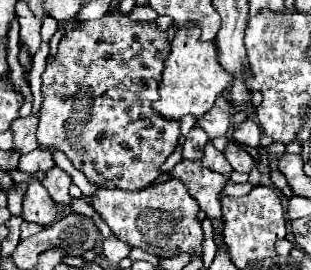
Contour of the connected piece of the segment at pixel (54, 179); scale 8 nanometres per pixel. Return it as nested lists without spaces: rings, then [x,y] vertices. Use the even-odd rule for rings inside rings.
[[[52,167],[52,169],[46,173],[46,179],[42,181],[42,185],[48,189],[50,197],[52,197],[56,203],[68,205],[68,207],[72,207],[72,211],[78,211],[78,213],[88,215],[90,219],[94,219],[94,221],[100,225],[98,229],[100,229],[104,239],[109,238],[113,234],[110,227],[106,225],[106,221],[102,221],[102,219],[98,217],[98,213],[94,213],[94,209],[90,209],[90,205],[88,205],[86,201],[74,199],[74,197],[68,193],[68,189],[70,189],[70,185],[72,185],[72,177],[70,177],[64,169]]]

